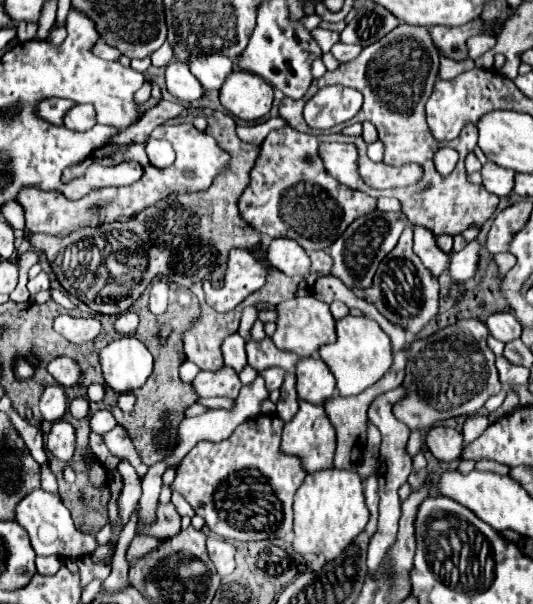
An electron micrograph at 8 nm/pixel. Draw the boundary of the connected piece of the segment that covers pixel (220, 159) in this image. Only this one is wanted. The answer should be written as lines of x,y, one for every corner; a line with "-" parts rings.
190,122
178,124
162,124
152,132
152,138
164,138
172,142
176,150
176,162
168,168
156,168
150,164
144,144
134,146
102,146
96,150
96,160
102,164
118,164
122,160
136,160
144,166
144,176
134,186
124,188
100,188
92,192
92,196
84,196
82,200
66,200
58,190
40,190
40,188
22,188
16,196
16,202
24,208
26,214
26,228
30,232
42,232
50,236
68,236
86,226
100,226
104,222
120,222
136,216
146,206
156,204
158,200
170,194
186,194
186,192
204,192
212,186
214,178
228,168
230,154
218,146
218,142
194,128

